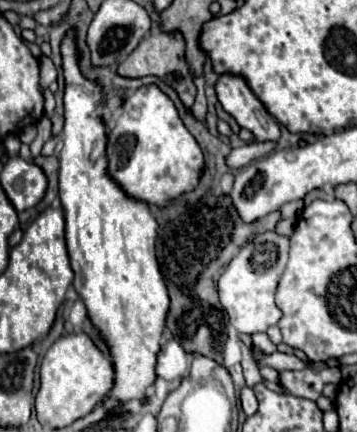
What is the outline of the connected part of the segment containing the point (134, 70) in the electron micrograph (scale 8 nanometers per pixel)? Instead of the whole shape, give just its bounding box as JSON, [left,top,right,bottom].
[119,31,195,107]

